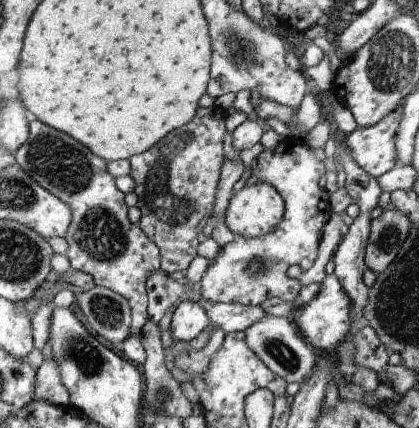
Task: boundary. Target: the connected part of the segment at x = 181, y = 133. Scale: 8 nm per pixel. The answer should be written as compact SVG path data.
M220 106L198 107L194 118L186 125L172 130L150 150L131 156L129 175L134 179L138 195L137 207L141 210L140 228L146 236L158 245L161 256L161 268L164 272L186 270L197 255L197 227L204 218L209 218L216 200L216 188L220 178L220 170L224 164L224 134L228 130L226 110Z

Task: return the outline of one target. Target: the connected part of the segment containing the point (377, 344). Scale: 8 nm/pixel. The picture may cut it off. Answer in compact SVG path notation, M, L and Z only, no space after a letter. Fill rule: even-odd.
M364 325L352 338L356 346L356 356L354 364L360 368L366 368L376 372L384 372L386 364L389 364L389 355L387 348L380 342L378 334L370 325Z

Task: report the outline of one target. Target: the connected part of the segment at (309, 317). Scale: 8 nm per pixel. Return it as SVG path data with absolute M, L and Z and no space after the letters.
M335 274L326 276L321 282L320 290L310 302L306 304L298 302L297 305L292 312L291 320L298 327L300 336L317 353L335 353L337 346L346 340L346 334L350 330L350 298L340 287Z

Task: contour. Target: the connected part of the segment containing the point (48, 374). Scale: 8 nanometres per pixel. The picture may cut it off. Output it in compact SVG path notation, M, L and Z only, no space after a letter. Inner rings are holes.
M50 358L44 360L36 371L33 400L44 400L56 406L69 405L69 392L62 384L57 362Z

